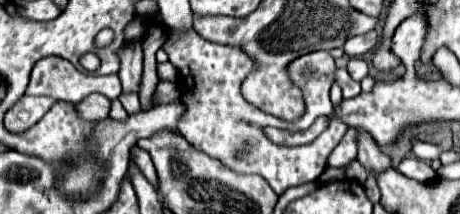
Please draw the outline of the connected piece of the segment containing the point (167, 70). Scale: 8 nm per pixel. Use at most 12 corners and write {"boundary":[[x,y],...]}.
{"boundary":[[169,62],[157,64],[161,80],[177,80],[177,68]]}

